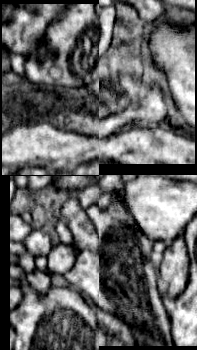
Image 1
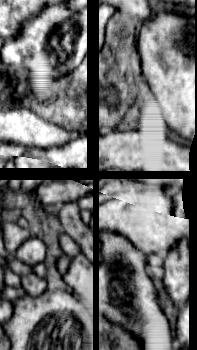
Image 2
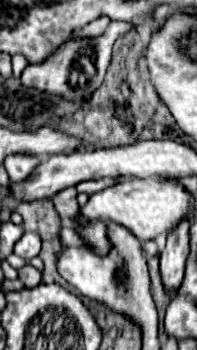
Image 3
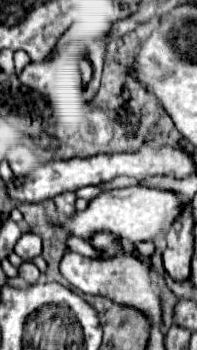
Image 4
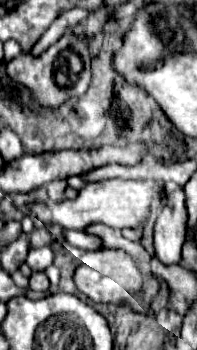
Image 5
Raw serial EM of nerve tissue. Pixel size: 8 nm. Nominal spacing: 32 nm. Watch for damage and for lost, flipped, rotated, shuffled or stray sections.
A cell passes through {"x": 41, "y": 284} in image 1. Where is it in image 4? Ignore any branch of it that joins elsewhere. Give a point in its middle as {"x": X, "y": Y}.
{"x": 31, "y": 273}

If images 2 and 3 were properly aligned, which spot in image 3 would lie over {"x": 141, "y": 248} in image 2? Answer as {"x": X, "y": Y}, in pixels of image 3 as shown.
{"x": 143, "y": 235}

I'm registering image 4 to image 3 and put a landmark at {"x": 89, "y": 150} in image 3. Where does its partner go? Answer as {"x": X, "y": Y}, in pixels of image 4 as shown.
{"x": 86, "y": 155}

